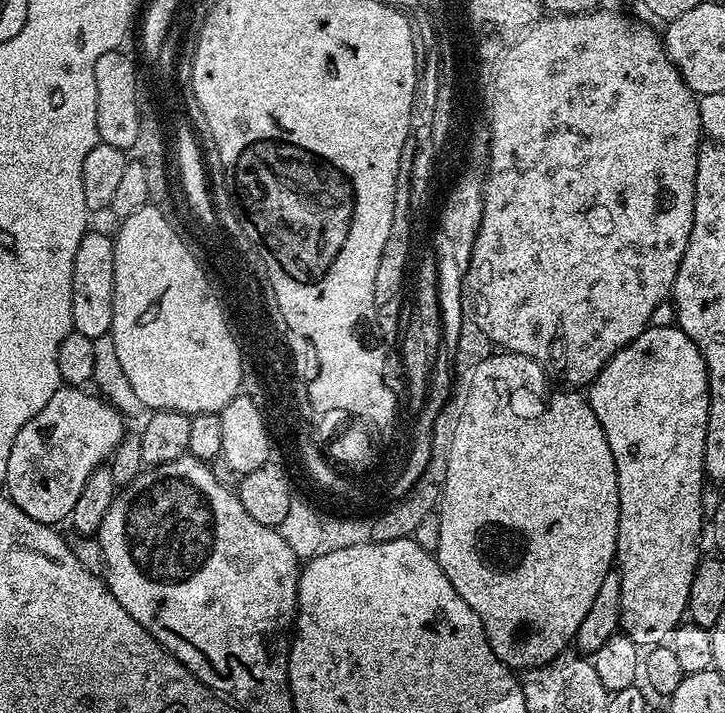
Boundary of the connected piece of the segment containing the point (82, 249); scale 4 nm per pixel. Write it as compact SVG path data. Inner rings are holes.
M89 230L78 242L78 254L74 254L74 274L72 275L72 326L78 334L86 334L94 342L99 336L107 337L112 331L114 318L114 240L104 232Z

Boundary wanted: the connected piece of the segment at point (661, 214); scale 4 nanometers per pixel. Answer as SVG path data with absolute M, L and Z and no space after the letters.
M604 11L587 12L581 16L549 15L540 23L540 29L532 32L528 40L519 44L504 60L496 84L493 175L488 183L488 201L482 206L482 222L474 238L470 266L464 275L467 303L471 304L474 318L486 338L490 338L497 349L547 362L551 375L556 375L564 386L591 385L596 375L608 365L609 358L621 352L653 323L656 307L672 295L674 278L682 254L686 254L688 235L694 222L698 154L702 143L697 93L690 90L682 74L672 65L659 31L655 32L620 12Z

